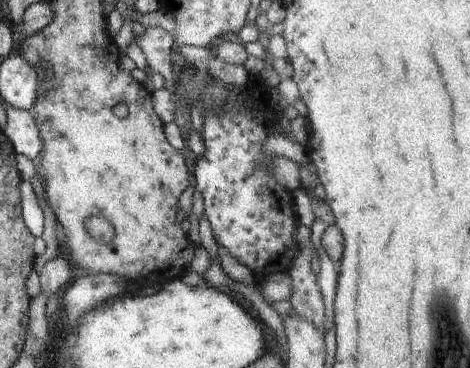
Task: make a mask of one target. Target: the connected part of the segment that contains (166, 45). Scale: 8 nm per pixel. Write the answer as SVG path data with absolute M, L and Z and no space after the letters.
M158 27L147 28L145 34L136 36L136 42L146 57L147 64L155 73L160 73L166 81L164 88L175 91L175 73L172 71L172 46L175 37Z

